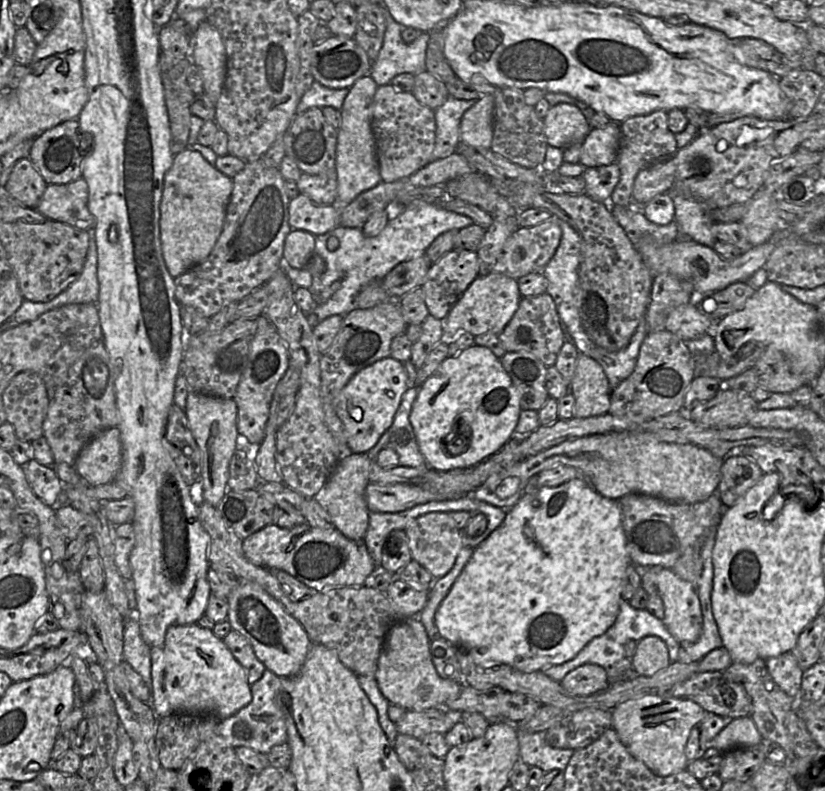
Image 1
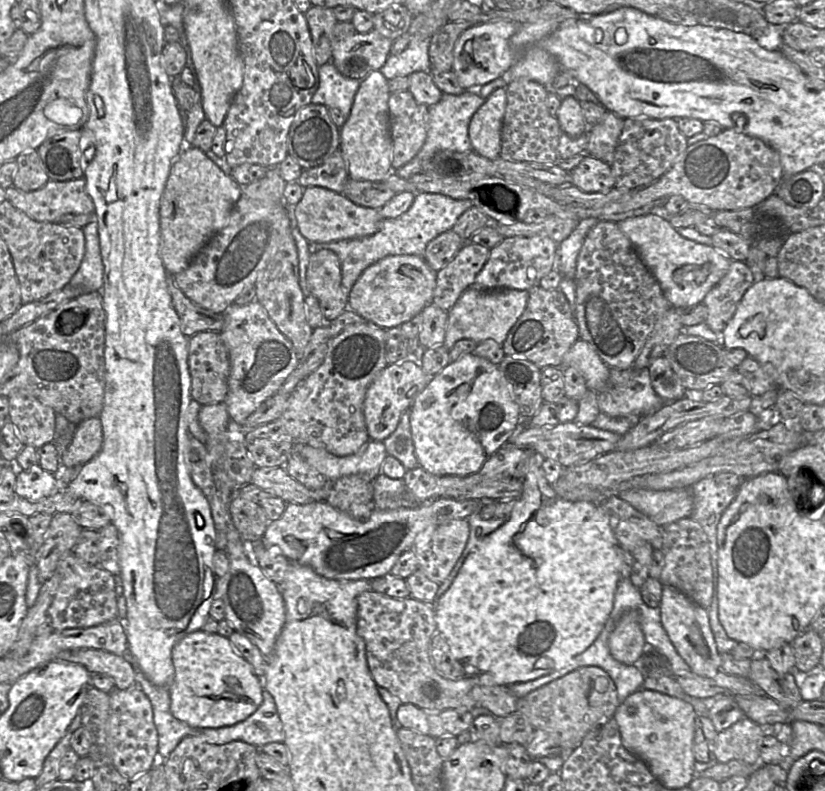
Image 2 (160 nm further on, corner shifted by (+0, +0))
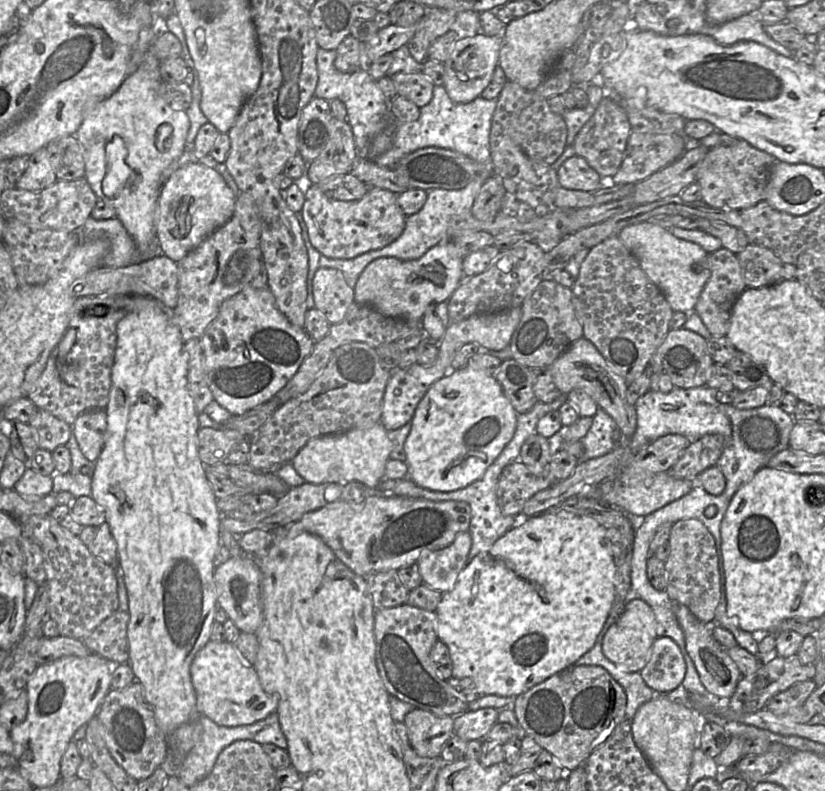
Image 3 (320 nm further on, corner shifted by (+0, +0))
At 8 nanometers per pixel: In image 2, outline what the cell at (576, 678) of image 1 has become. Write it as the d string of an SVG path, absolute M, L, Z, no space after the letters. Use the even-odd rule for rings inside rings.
M596 666L581 667L530 692L518 700L517 711L523 714L535 729L549 733L563 748L561 756L567 757L580 744L584 737L603 722L612 719L619 705L616 686L603 669Z

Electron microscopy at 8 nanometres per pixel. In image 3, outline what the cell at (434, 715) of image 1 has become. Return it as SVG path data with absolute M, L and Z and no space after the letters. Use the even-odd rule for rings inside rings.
M483 708L475 711L465 711L454 717L454 735L469 742L478 740L491 730L498 722L499 711L496 708Z

